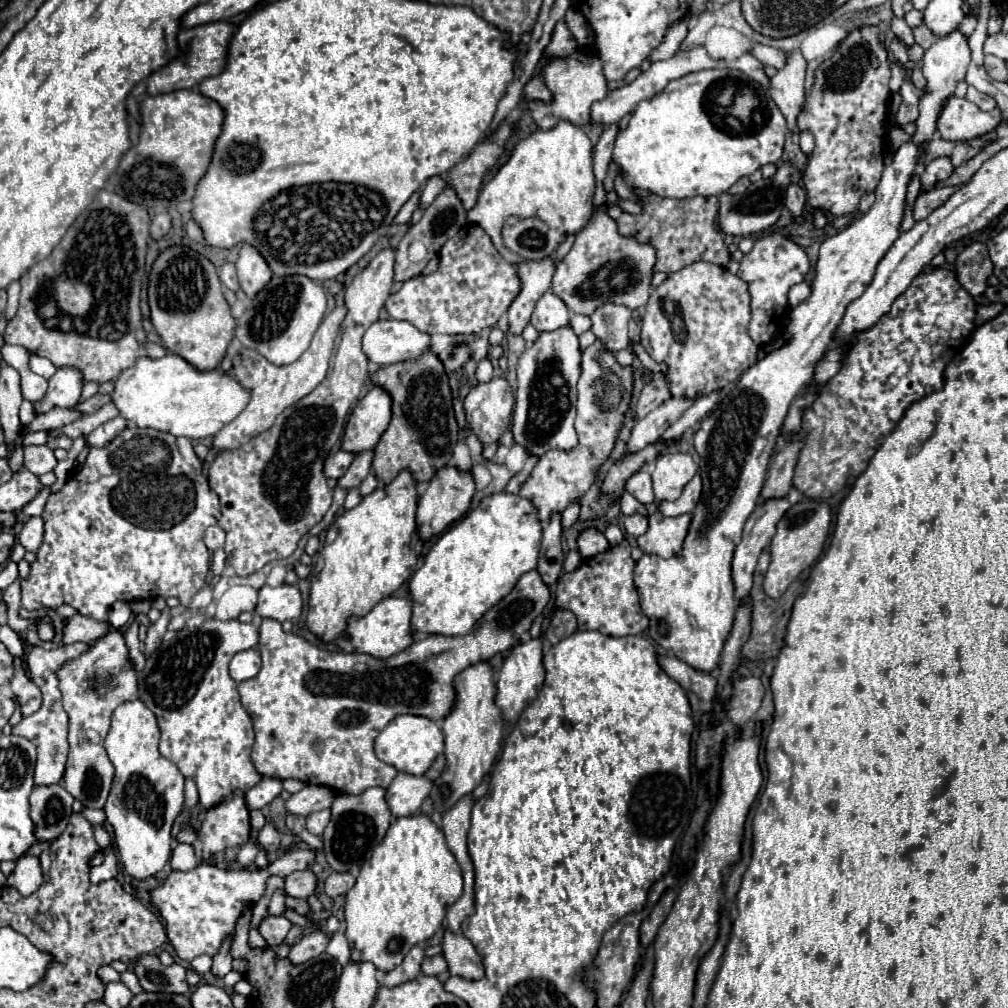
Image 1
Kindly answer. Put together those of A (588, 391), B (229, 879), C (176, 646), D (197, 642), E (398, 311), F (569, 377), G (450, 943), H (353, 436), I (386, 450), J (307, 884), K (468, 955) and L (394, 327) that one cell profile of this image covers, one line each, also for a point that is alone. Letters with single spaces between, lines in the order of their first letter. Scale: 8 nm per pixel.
A
B
C D
E
F
G K
H
I
J
L

